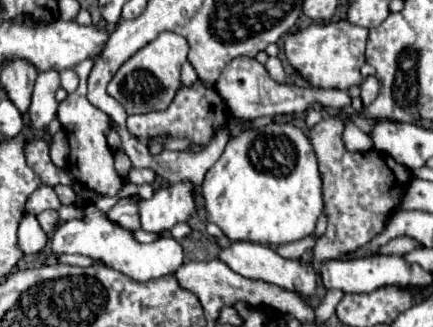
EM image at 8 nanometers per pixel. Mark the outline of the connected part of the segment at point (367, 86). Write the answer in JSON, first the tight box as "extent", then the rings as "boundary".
{"extent":[360,75,380,105],"boundary":[[[370,75],[370,77],[366,77],[366,79],[362,81],[360,89],[362,89],[362,95],[360,95],[360,97],[362,97],[364,105],[370,105],[370,103],[376,99],[378,91],[380,91],[380,83],[378,83],[378,79],[376,79],[374,75]]]}

